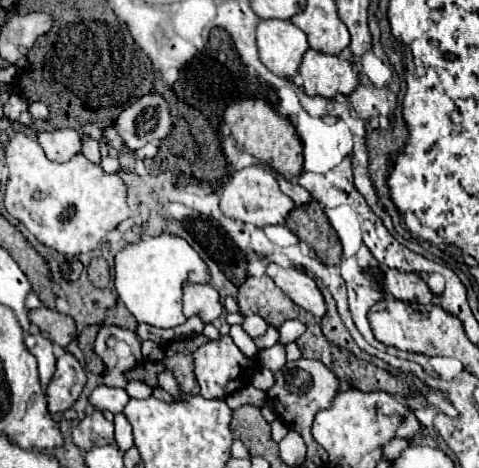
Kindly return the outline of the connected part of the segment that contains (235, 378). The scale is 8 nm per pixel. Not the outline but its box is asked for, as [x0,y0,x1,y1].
[194,335,256,399]

